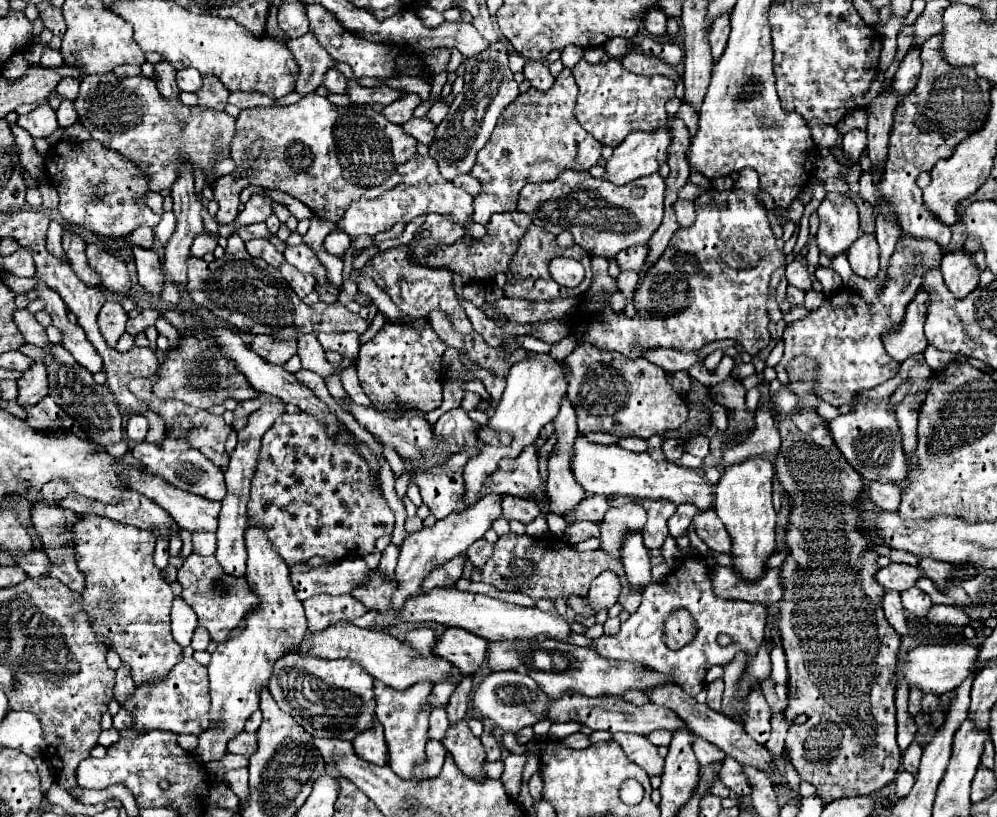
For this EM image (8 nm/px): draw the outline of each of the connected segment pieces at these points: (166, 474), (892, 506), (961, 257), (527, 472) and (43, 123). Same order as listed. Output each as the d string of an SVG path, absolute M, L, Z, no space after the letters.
M177 416L173 420L173 424L167 428L167 434L163 438L161 444L135 444L133 446L133 456L147 466L149 470L153 470L157 476L165 478L169 484L173 484L175 488L181 488L185 492L203 496L207 500L223 500L227 490L225 490L225 480L223 480L223 472L219 466L215 466L209 458L205 458L197 448L193 448L187 442L187 434L193 428L193 422L189 416Z
M867 482L867 492L869 492L869 498L871 498L881 510L887 510L887 512L897 512L897 510L899 510L901 494L903 494L903 488L901 488L901 486Z
M963 248L945 252L943 262L941 262L941 272L943 272L947 288L957 298L963 298L971 290L975 290L979 284L979 274L981 274L973 256L969 252L965 252Z
M527 446L517 458L503 458L499 462L499 468L487 478L487 484L483 484L481 494L509 494L521 498L535 494L535 498L539 500L541 486L543 482L537 466L537 450L535 446Z
M45 102L45 104L39 104L35 110L31 110L29 114L25 116L19 116L17 120L17 126L27 130L33 138L41 138L41 140L47 140L51 146L53 146L53 132L59 128L57 124L57 118L55 118L55 110Z

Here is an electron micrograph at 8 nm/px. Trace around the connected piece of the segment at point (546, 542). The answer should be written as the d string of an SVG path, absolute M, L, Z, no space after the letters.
M513 532L509 536L501 536L493 548L495 548L493 556L482 567L473 569L471 581L491 584L503 592L521 592L533 600L539 600L539 598L547 598L547 600L565 598L567 600L573 594L583 598L589 592L593 578L597 578L603 570L615 570L623 582L619 602L631 614L639 608L641 594L629 590L621 562L615 558L609 558L609 554L605 554L601 548L593 552L577 552L569 544L553 536L533 540L527 534L517 536Z

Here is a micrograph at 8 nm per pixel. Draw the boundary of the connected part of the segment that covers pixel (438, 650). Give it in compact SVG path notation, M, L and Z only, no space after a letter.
M447 628L433 646L433 654L449 660L465 674L475 674L487 658L487 642L461 628Z

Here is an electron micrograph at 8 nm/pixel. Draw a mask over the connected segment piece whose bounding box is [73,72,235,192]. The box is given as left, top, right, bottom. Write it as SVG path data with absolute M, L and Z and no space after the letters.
M115 72L85 76L73 106L93 140L129 158L129 162L145 172L151 192L171 190L183 164L205 174L213 162L227 158L231 152L235 118L225 112L201 110L199 106L189 108L167 100L159 94L153 78L119 78Z

